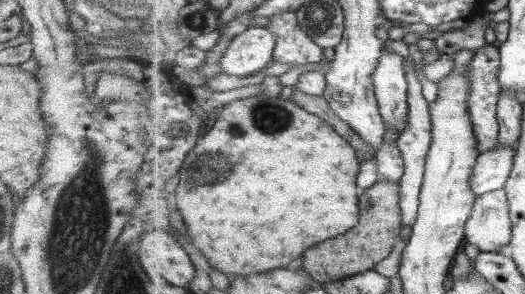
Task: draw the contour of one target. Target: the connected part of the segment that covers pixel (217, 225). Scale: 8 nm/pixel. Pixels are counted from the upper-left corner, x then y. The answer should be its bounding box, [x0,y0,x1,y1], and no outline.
[170,95,361,276]

